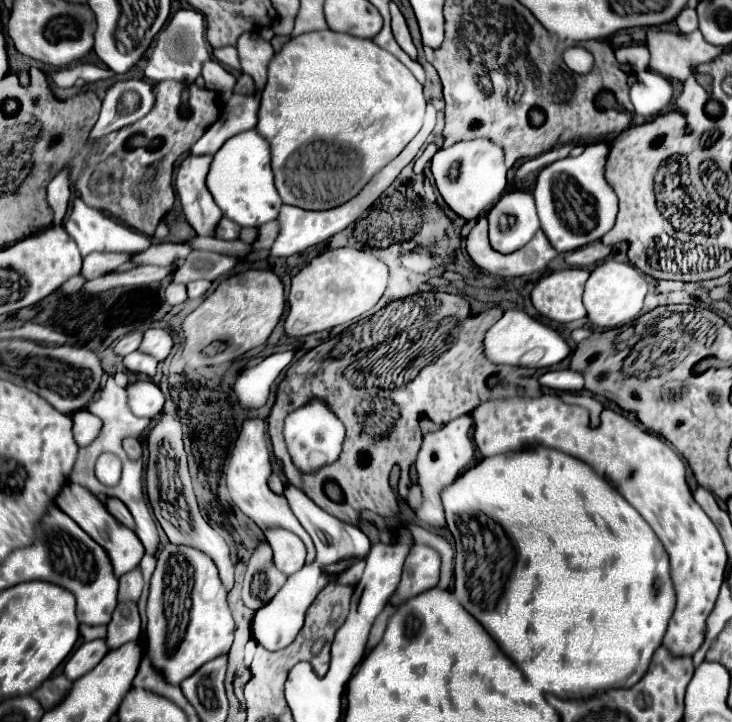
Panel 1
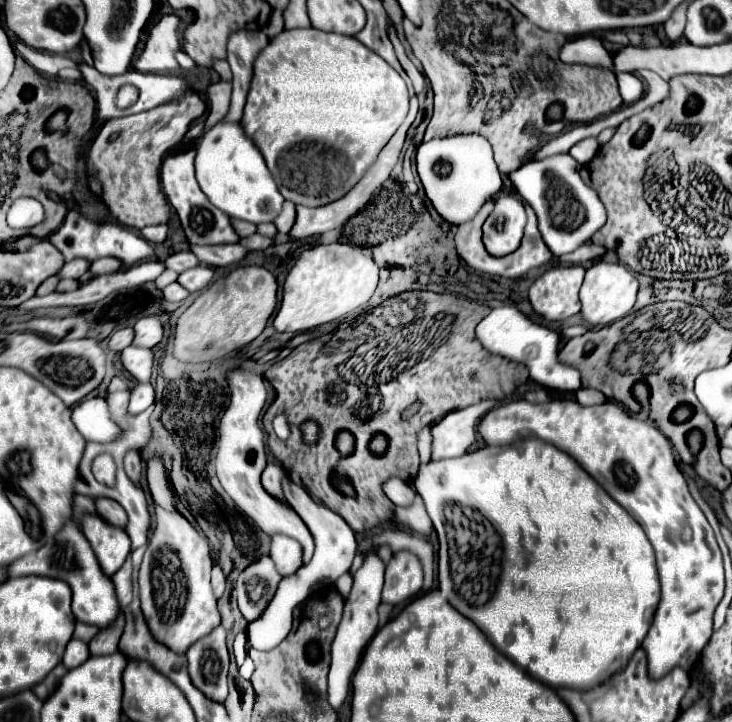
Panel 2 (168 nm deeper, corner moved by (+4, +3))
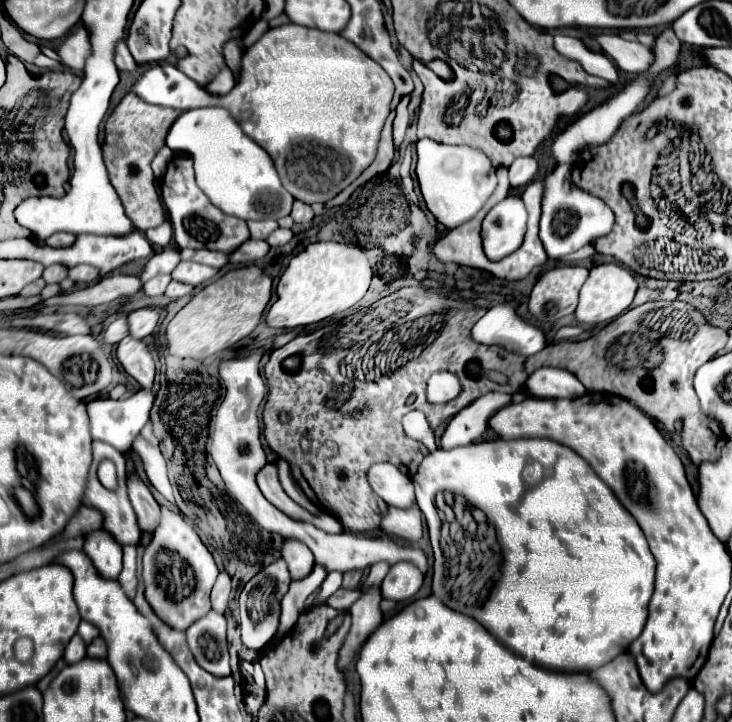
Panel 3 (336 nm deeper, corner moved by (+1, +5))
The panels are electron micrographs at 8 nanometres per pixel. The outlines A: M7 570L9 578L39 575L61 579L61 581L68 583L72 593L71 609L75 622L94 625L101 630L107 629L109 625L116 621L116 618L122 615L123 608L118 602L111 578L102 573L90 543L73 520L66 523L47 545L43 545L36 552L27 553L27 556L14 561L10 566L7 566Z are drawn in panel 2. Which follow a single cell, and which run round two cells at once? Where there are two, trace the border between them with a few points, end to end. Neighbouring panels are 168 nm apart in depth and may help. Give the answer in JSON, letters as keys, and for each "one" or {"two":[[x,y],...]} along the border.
{"A":"one"}

